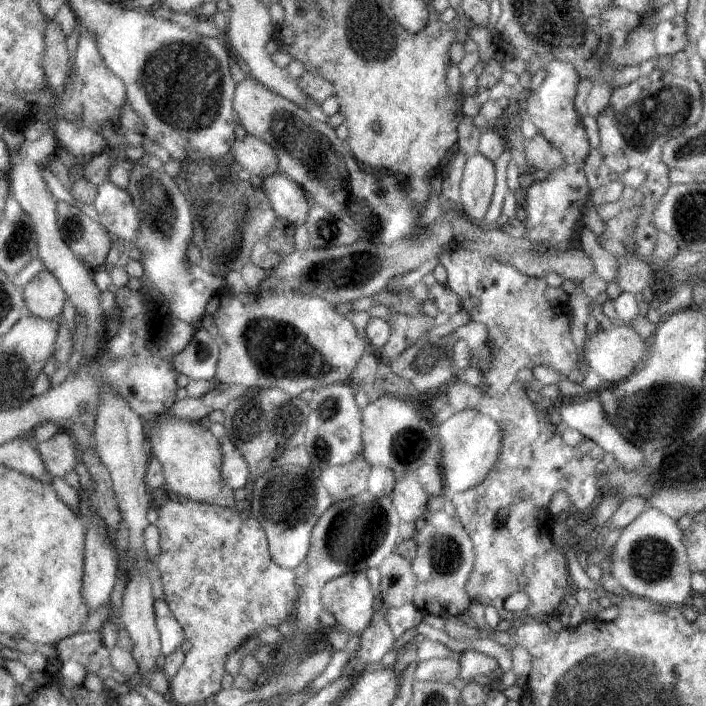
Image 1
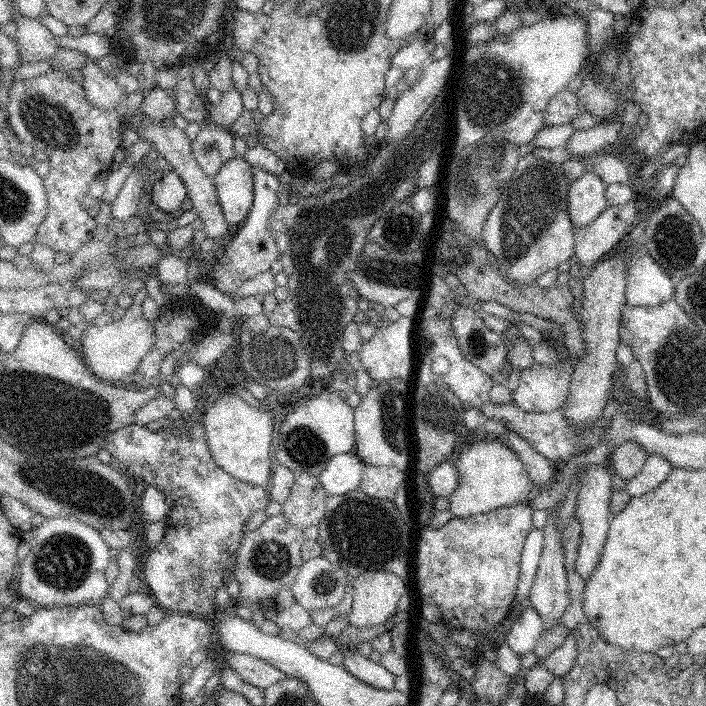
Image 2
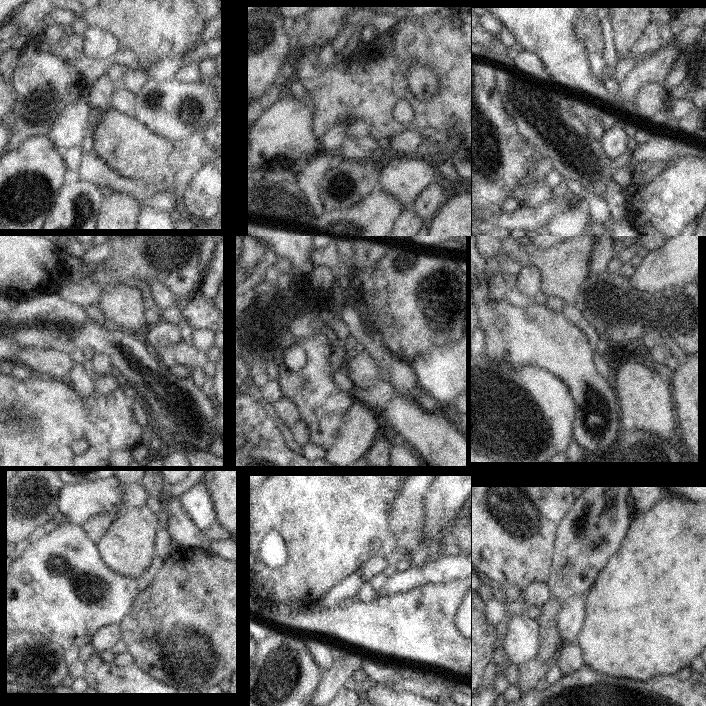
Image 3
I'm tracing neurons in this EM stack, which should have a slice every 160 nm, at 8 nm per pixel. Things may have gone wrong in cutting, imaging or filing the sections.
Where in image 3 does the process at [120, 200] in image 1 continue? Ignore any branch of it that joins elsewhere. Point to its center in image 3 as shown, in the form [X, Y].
[406, 177]

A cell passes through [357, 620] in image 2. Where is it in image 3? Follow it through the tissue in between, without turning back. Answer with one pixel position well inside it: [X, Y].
[129, 547]

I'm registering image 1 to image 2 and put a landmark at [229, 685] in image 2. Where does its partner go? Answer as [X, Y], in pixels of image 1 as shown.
[492, 684]

